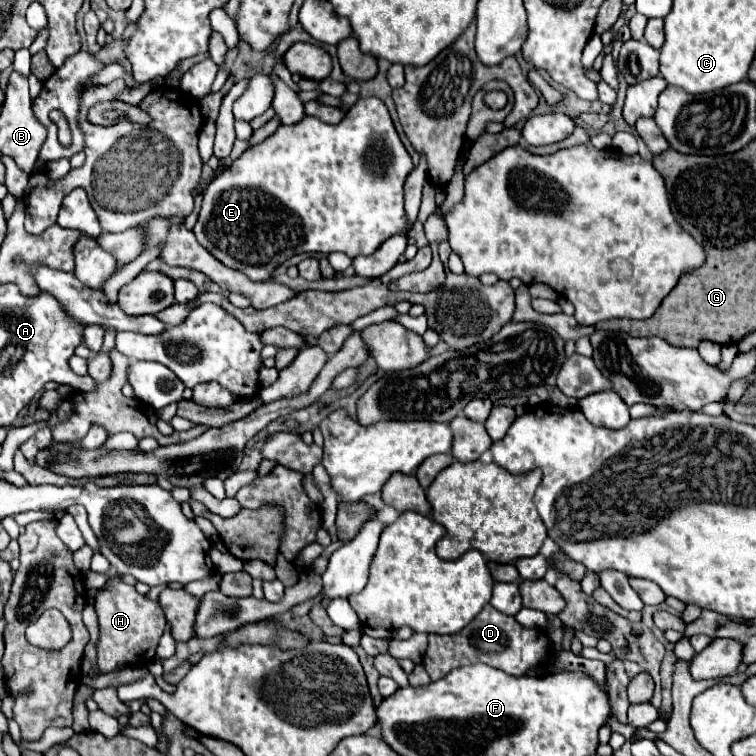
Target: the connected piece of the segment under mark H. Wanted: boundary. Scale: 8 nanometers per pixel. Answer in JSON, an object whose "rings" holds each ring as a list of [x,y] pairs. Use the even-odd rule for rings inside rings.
{"rings":[[[110,578],[110,586],[96,596],[96,614],[100,622],[98,634],[98,668],[102,674],[116,670],[118,666],[146,666],[156,656],[156,646],[164,634],[164,612],[158,602],[138,594],[134,586]]]}

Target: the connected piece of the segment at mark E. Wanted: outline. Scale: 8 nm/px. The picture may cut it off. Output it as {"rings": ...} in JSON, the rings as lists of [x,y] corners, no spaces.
{"rings":[[[374,96],[370,98],[358,98],[358,102],[346,112],[346,116],[342,118],[340,124],[326,124],[318,118],[312,116],[304,116],[300,122],[292,124],[292,126],[278,126],[278,130],[268,136],[264,142],[250,146],[240,158],[236,158],[232,162],[230,168],[226,168],[220,176],[216,176],[212,180],[212,184],[204,190],[204,200],[202,200],[202,210],[198,216],[198,222],[194,226],[194,234],[198,238],[198,242],[214,256],[218,258],[224,266],[238,270],[242,274],[246,274],[250,280],[254,282],[262,282],[268,280],[272,276],[272,272],[286,262],[288,258],[302,254],[302,252],[322,252],[322,254],[330,254],[330,252],[344,252],[350,258],[356,258],[358,254],[368,256],[374,254],[374,250],[392,234],[406,230],[406,218],[404,218],[404,180],[408,176],[408,172],[414,168],[410,154],[406,152],[404,144],[400,142],[400,136],[392,124],[390,112],[386,108],[386,104]]]}

